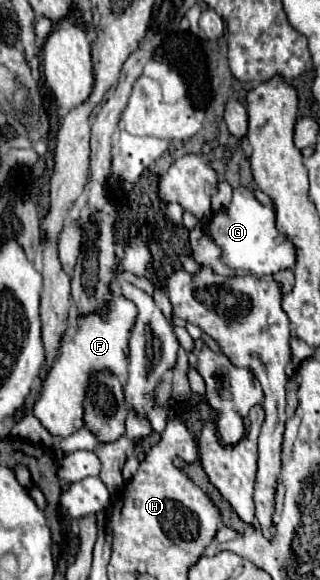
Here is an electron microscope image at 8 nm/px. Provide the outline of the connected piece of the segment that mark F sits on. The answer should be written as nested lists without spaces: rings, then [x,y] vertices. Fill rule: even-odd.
[[[115,296],[111,300],[111,308],[107,316],[89,314],[85,318],[77,318],[75,328],[63,338],[59,356],[55,364],[49,368],[41,396],[33,406],[33,414],[41,420],[41,424],[53,436],[69,436],[71,432],[83,428],[83,408],[81,402],[85,398],[85,388],[89,384],[89,376],[97,370],[107,370],[113,374],[127,374],[127,352],[129,352],[129,332],[135,320],[135,304],[125,300],[123,296]]]

